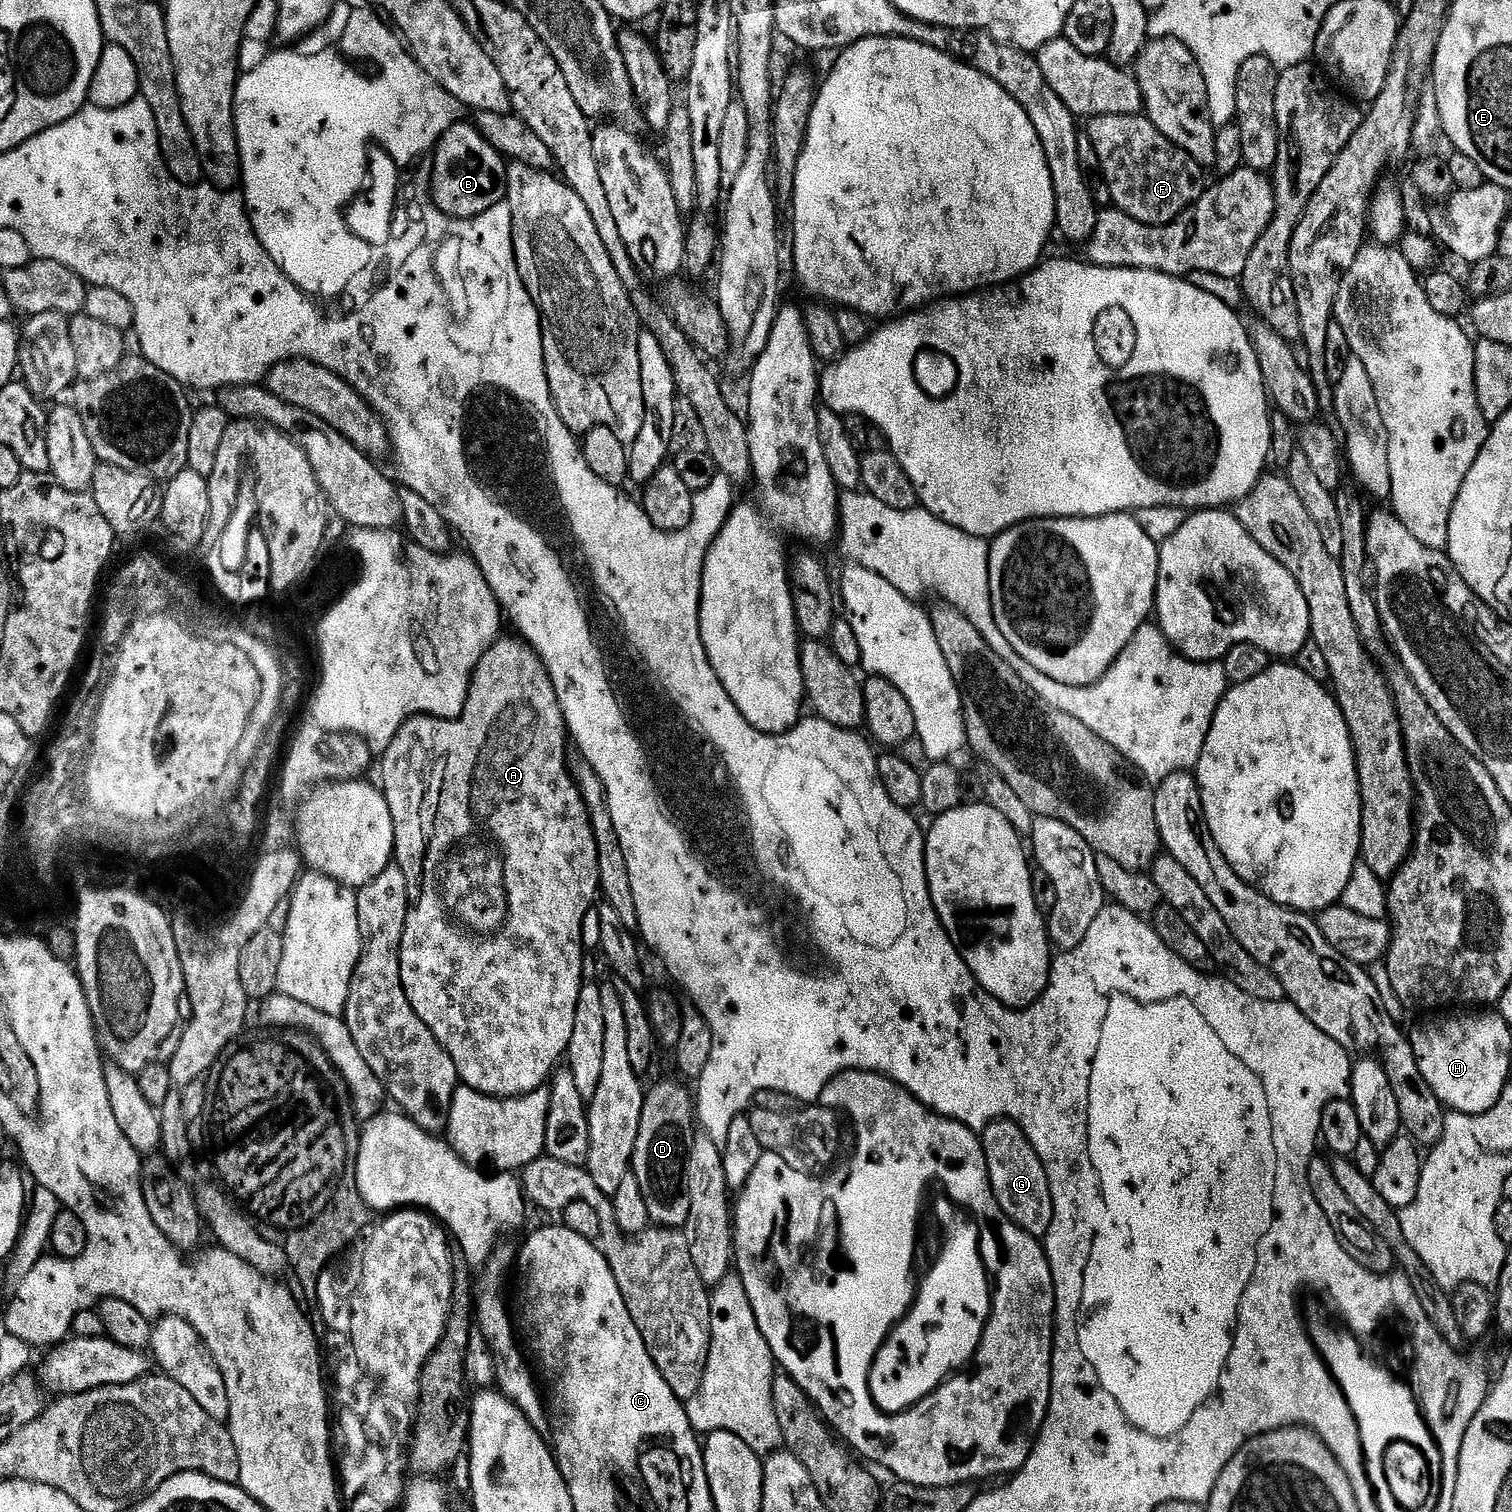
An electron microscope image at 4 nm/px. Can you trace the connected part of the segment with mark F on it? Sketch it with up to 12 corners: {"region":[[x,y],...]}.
{"region":[[1093,116],[1088,140],[1119,211],[1176,220],[1205,169],[1147,116]]}

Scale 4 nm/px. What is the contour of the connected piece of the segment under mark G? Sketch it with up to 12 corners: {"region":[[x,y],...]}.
{"region":[[1021,1128],[980,1134],[992,1193],[1025,1233],[1053,1220],[1049,1179]]}

